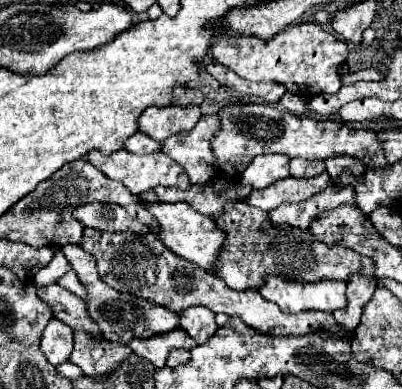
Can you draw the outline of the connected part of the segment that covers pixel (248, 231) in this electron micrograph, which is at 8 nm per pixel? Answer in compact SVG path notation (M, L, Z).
M244 201L227 203L214 217L218 229L226 233L224 249L220 249L220 257L214 263L214 275L222 277L222 281L232 289L248 289L264 283L266 275L282 275L296 281L320 281L320 279L336 279L346 281L350 273L362 273L366 277L374 277L372 259L358 255L340 245L324 245L308 229L292 229L290 225L274 227L268 221L268 215L260 209L252 209L244 205Z

